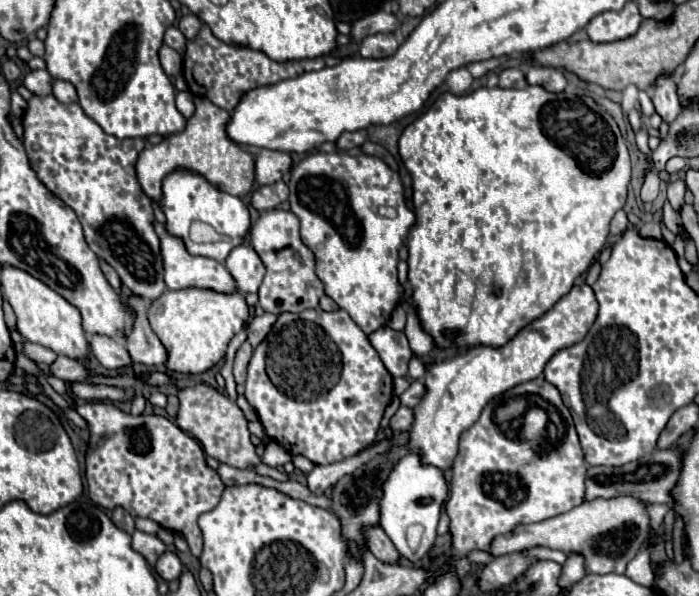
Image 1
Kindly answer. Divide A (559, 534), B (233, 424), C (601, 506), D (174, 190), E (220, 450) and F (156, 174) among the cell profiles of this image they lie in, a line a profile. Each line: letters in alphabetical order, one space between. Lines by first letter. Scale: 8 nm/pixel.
A C
B E
D
F

